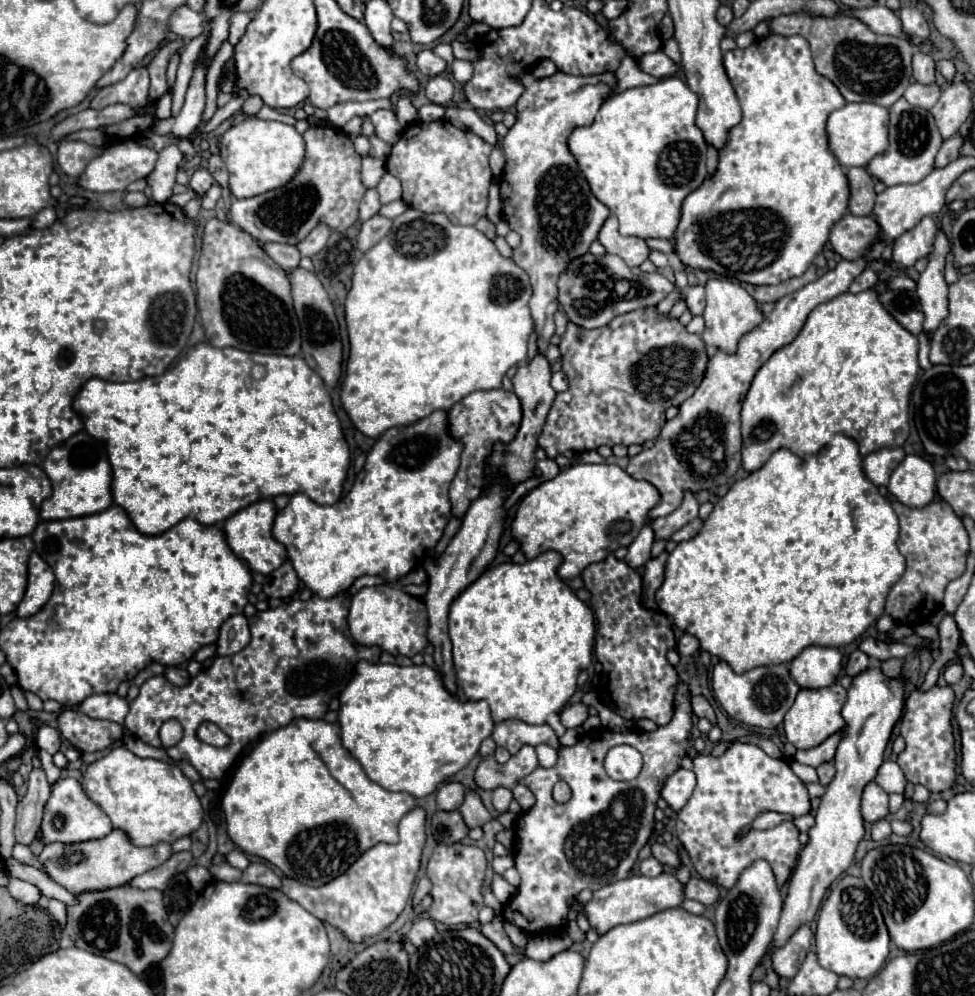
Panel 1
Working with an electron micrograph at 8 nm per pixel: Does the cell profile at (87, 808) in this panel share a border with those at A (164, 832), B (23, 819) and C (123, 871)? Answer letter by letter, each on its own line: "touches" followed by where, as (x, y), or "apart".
A: touches (96, 804)
B: touches (43, 808)
C: touches (80, 841)

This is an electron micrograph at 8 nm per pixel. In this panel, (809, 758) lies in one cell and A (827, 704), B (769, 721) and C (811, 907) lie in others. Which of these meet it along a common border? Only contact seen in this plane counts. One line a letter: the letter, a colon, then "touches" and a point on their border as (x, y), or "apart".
A: touches (821, 742)
B: apart
C: touches (837, 746)

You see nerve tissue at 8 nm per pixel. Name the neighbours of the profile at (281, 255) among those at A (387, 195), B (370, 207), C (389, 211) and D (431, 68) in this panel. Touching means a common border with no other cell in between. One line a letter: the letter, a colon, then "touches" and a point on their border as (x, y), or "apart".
A: apart
B: apart
C: apart
D: apart

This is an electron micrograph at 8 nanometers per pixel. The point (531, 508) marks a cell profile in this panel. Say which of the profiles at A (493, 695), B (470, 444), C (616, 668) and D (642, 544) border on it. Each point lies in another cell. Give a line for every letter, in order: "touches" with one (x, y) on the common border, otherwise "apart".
A: touches (559, 564)
B: apart
C: touches (597, 561)
D: touches (637, 534)

